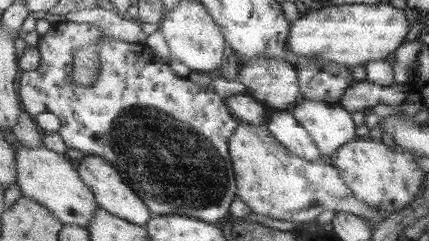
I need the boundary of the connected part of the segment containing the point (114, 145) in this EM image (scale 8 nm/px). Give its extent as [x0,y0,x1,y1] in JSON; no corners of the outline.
[18,19,241,225]

